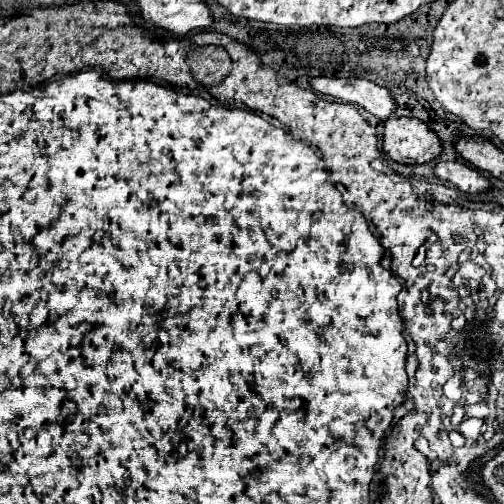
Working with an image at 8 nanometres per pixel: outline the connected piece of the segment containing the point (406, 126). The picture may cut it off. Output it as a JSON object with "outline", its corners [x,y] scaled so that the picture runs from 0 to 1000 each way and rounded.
{"outline":[[[821,232],[762,240],[762,304],[790,323],[849,323],[877,300],[857,256]]]}

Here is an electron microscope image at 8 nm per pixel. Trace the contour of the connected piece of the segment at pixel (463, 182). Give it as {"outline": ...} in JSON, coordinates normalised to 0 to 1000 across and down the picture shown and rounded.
{"outline":[[[865,323],[861,331],[861,347],[877,359],[901,363],[909,375],[925,379],[925,383],[948,383],[948,379],[964,379],[972,371],[968,351],[960,351],[952,339],[921,327],[921,323]]]}

